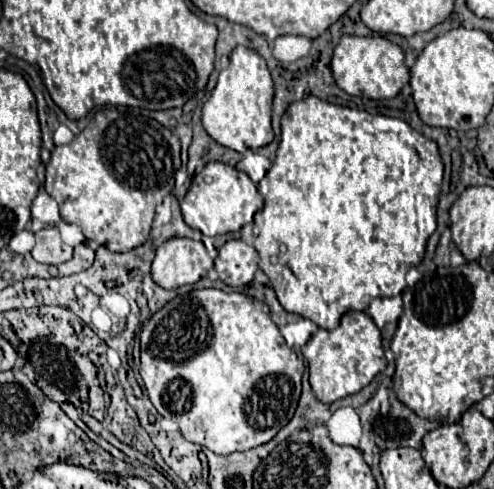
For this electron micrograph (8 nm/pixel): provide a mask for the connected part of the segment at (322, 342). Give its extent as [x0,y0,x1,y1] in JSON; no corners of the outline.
[303,310,387,404]

